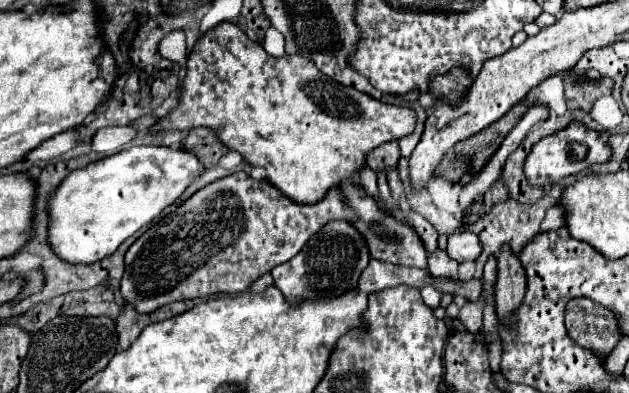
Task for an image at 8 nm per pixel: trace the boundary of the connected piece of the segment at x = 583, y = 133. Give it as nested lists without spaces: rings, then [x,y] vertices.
[[[569,124],[565,130],[555,132],[543,140],[539,140],[531,154],[525,160],[525,174],[531,186],[547,186],[555,184],[565,176],[581,172],[591,164],[601,164],[611,158],[611,148],[607,142],[599,140],[599,132],[583,126],[583,124]]]

